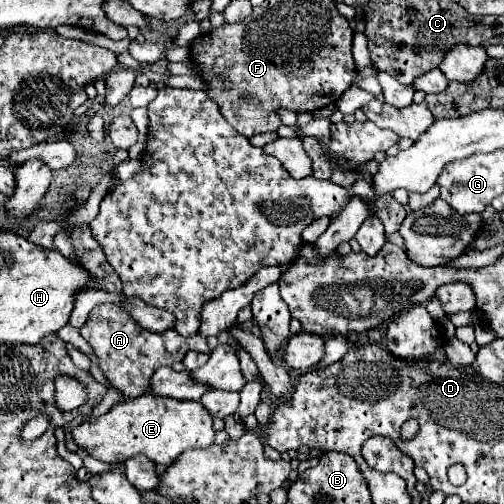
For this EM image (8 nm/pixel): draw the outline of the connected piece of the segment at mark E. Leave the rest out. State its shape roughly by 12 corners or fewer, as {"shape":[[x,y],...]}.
{"shape":[[147,393],[75,427],[93,459],[171,465],[209,447],[199,401]]}

